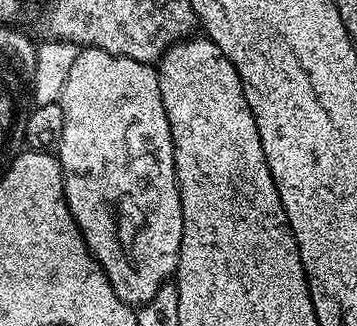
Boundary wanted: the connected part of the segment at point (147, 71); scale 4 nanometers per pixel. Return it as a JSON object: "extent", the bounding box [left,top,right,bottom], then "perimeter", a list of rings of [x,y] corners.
{"extent":[55,46,183,308],"perimeter":[[[94,46],[78,49],[75,62],[71,65],[71,72],[67,74],[66,83],[63,85],[60,103],[63,108],[63,136],[57,145],[55,157],[61,164],[61,175],[65,181],[65,203],[69,205],[69,214],[75,220],[87,248],[93,253],[93,259],[101,265],[107,280],[111,280],[111,288],[115,288],[115,294],[119,296],[119,300],[123,300],[129,306],[139,308],[147,304],[147,300],[151,300],[155,292],[159,292],[159,288],[176,275],[183,240],[181,189],[177,183],[171,128],[167,120],[167,112],[163,108],[163,96],[159,92],[156,69],[148,62],[131,60],[127,56],[112,54]]]}

